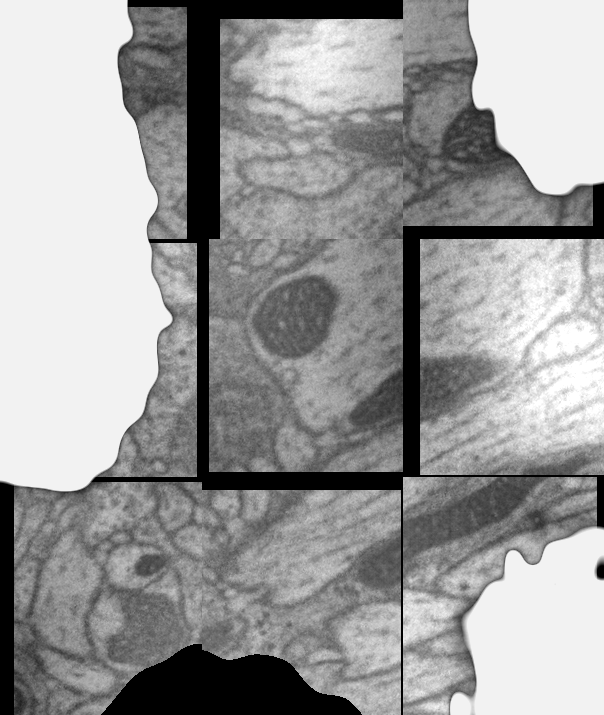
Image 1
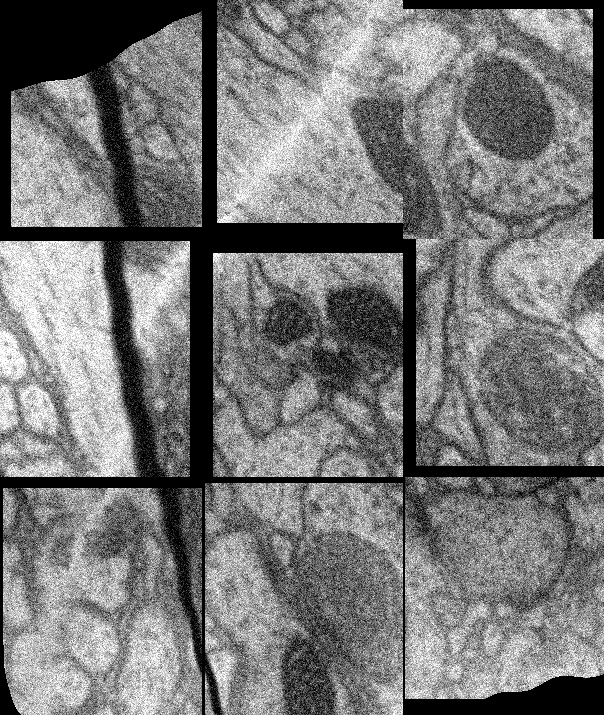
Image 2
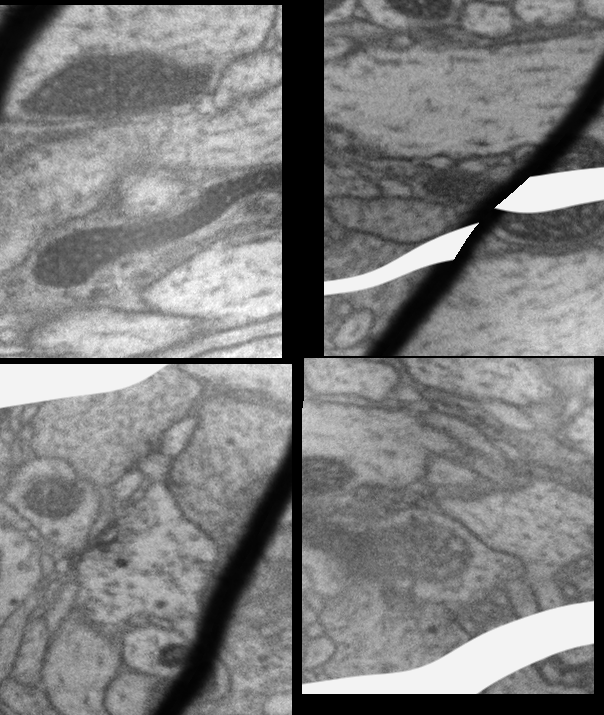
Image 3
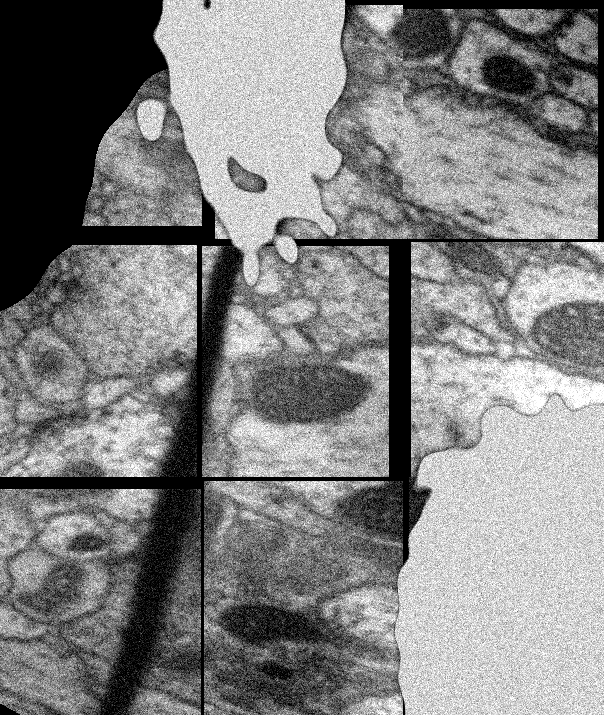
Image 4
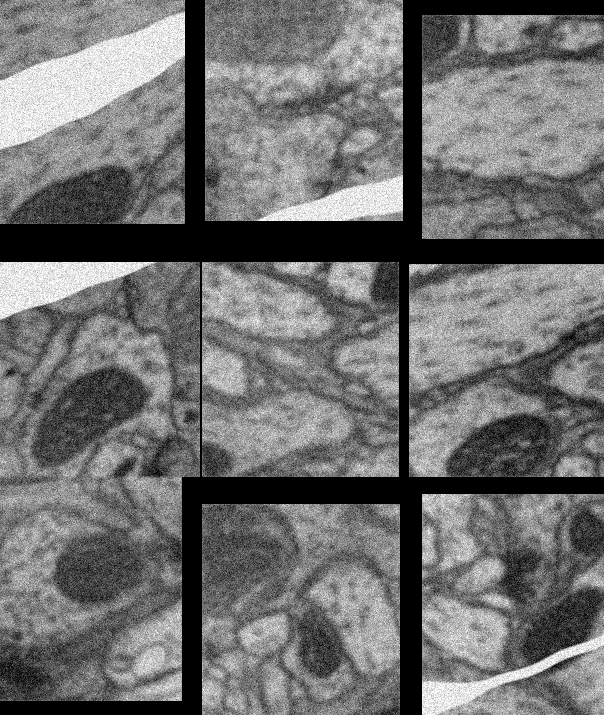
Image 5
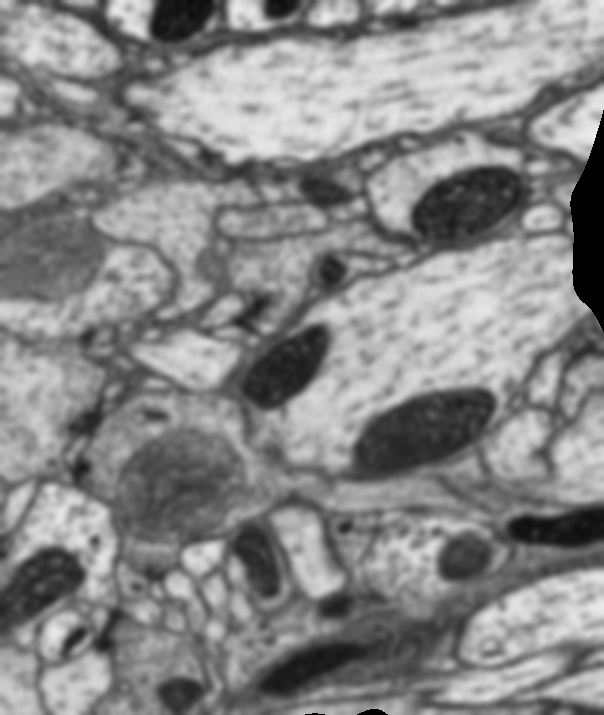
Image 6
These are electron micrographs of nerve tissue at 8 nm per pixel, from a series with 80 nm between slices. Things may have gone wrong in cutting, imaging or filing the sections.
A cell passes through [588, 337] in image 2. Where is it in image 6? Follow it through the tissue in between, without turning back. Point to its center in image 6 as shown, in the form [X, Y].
[207, 555]

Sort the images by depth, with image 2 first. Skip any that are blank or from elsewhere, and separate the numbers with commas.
2, 5, 6, 4, 3, 1

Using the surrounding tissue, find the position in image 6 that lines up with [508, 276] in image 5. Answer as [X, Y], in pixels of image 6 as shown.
[476, 23]

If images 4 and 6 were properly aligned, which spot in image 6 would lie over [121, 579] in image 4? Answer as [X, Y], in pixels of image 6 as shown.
[118, 645]

